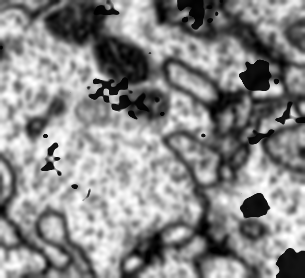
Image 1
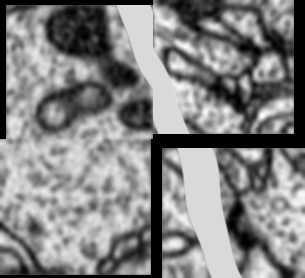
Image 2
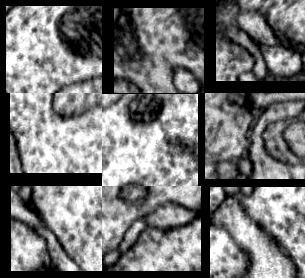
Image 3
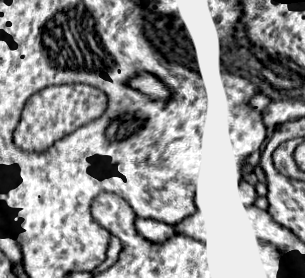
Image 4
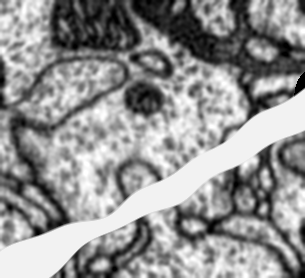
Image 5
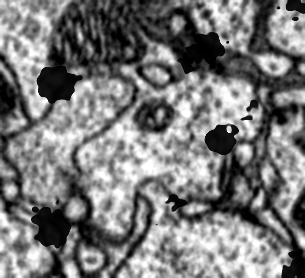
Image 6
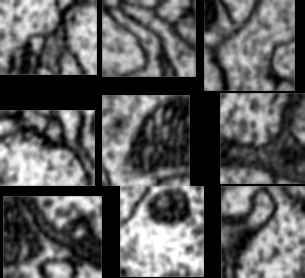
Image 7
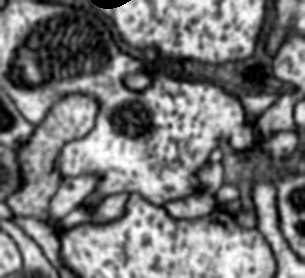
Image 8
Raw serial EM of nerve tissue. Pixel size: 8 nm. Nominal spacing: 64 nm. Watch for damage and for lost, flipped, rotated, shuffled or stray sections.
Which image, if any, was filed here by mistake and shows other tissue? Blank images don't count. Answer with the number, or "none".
none

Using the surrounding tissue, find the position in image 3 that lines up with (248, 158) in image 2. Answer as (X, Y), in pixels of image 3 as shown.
(226, 148)

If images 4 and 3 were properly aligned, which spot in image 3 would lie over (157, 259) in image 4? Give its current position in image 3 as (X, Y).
(172, 239)

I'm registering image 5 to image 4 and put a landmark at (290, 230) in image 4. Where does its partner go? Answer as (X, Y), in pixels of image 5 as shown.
(277, 237)

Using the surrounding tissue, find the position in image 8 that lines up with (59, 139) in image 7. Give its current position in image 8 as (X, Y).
(246, 222)

